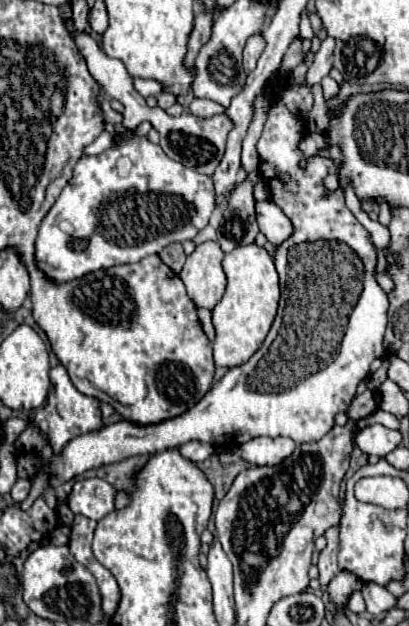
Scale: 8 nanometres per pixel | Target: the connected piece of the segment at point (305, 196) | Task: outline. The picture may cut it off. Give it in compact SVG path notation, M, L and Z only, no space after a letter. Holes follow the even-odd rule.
M297 37L279 65L279 69L269 79L269 99L271 107L267 111L267 121L263 133L257 141L257 151L261 157L259 173L263 173L263 181L271 191L271 201L281 207L281 211L293 223L293 233L281 245L277 245L274 264L279 275L281 298L277 315L262 346L255 354L239 367L231 367L219 383L215 383L207 395L187 409L185 413L171 417L169 421L161 421L157 425L137 425L133 421L119 421L113 425L103 427L101 431L85 433L75 437L59 455L53 455L49 467L31 453L21 453L17 457L17 471L19 477L33 477L41 469L51 473L49 485L61 485L91 467L101 467L109 463L123 461L133 455L143 453L159 453L165 449L177 449L185 441L205 441L219 447L237 447L247 443L255 437L291 437L295 443L311 443L319 441L335 423L335 415L343 413L351 399L355 397L357 383L369 375L369 363L377 357L385 355L383 349L383 335L387 327L387 293L375 281L375 265L377 253L369 239L367 229L353 217L353 213L345 207L343 189L337 187L335 191L325 189L323 181L327 175L337 175L333 161L321 155L309 155L305 167L299 167L303 153L299 151L299 143L309 135L307 123L303 117L293 115L285 103L281 101L281 89L285 87L285 77L293 73L293 69L303 61L301 39ZM265 355L265 361L259 361Z

